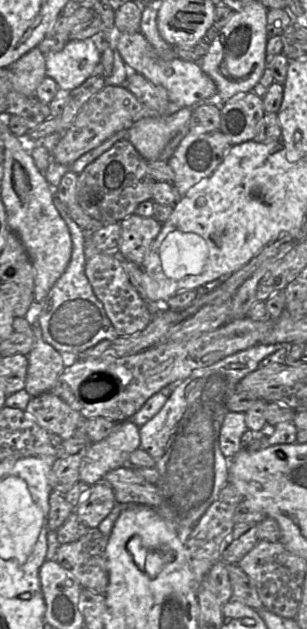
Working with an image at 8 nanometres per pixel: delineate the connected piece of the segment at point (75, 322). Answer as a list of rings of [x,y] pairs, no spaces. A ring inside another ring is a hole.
[[[53,195],[52,201],[69,229],[72,253],[66,270],[41,302],[37,322],[41,328],[44,341],[54,347],[65,360],[66,357],[77,357],[102,340],[113,340],[119,335],[109,320],[103,304],[95,296],[85,275],[83,230],[70,218],[67,207],[60,202],[56,195]]]

